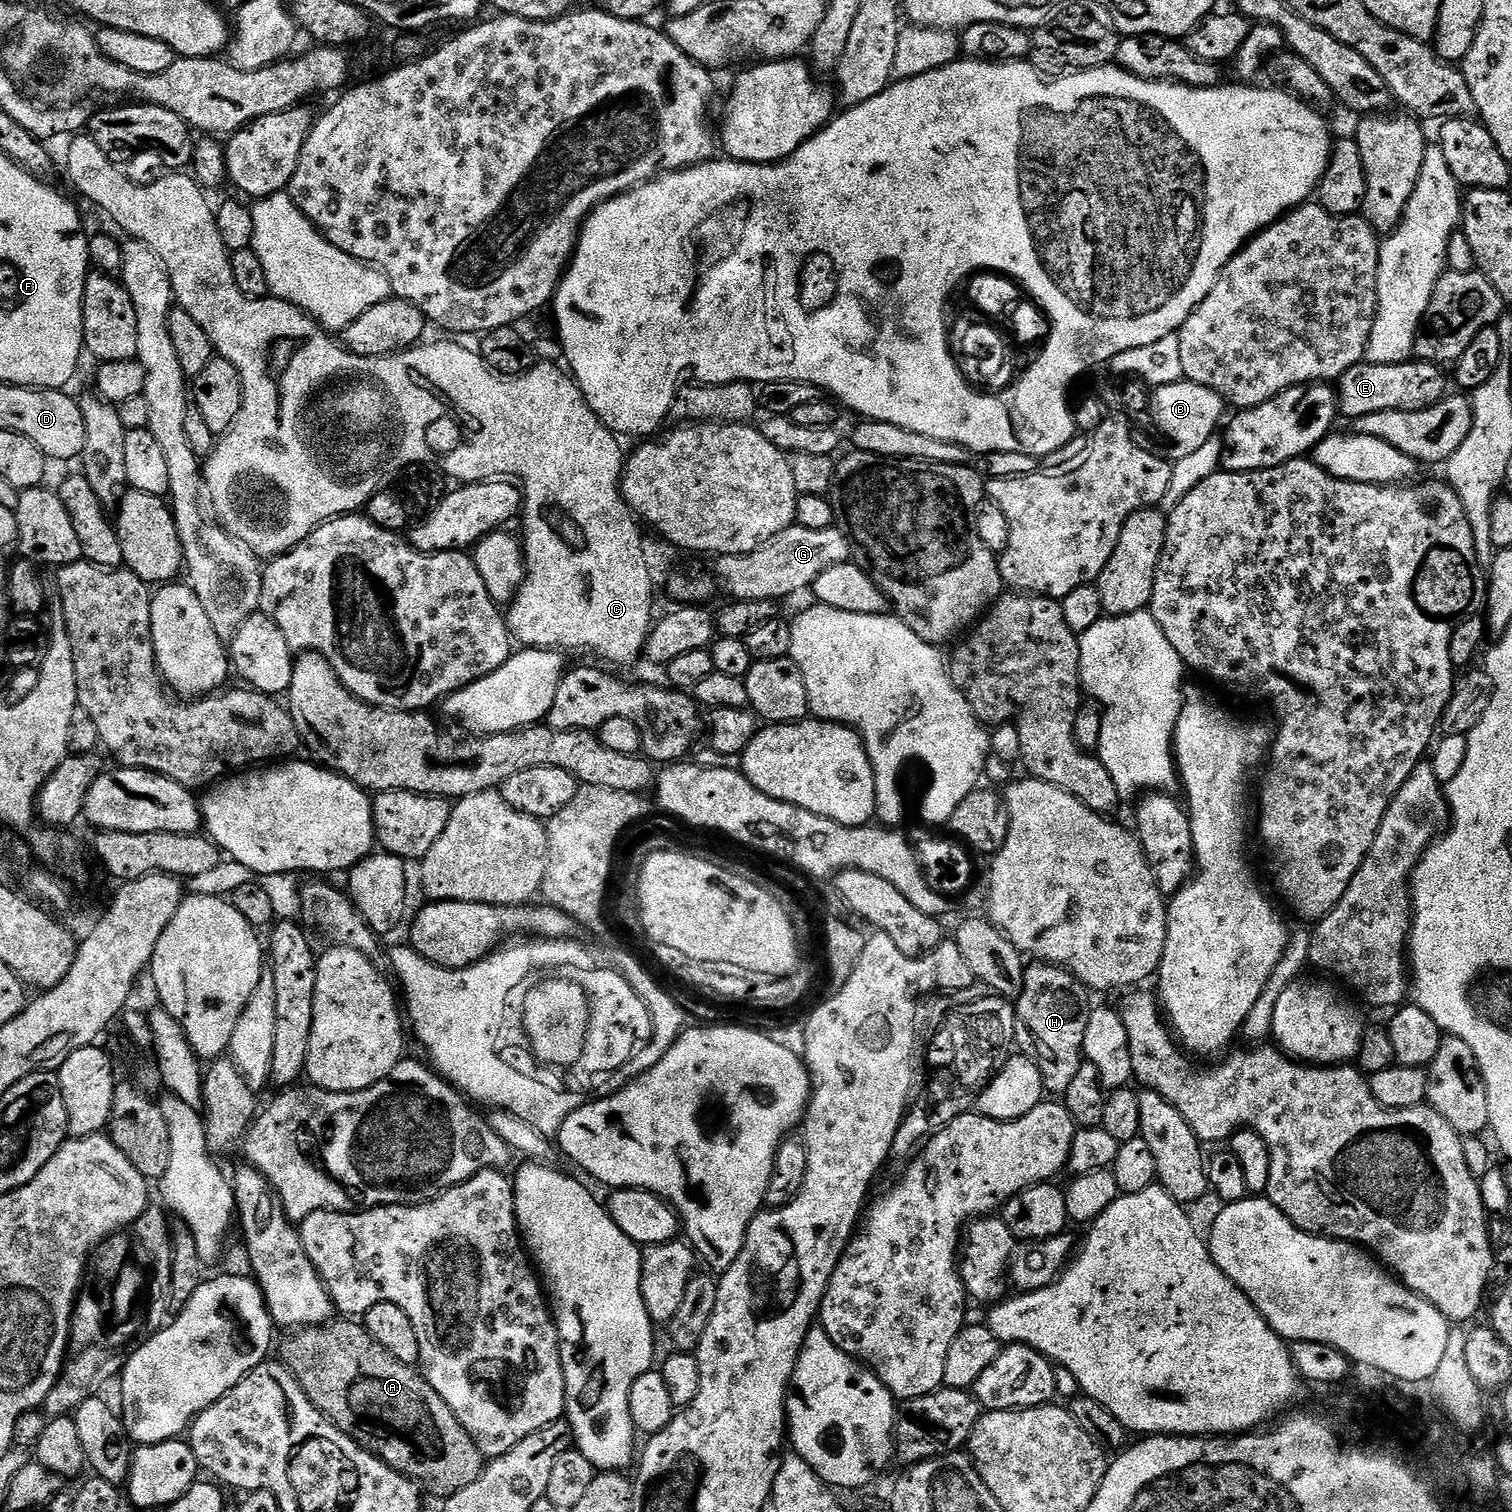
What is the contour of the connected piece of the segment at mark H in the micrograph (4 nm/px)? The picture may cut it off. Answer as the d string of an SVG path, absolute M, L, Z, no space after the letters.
M1032 962L1025 967L1022 994L1016 997L1015 1047L1035 1062L1044 1076L1045 1093L1063 1094L1078 1074L1084 1055L1084 1035L1090 1011L1089 989L1059 964Z

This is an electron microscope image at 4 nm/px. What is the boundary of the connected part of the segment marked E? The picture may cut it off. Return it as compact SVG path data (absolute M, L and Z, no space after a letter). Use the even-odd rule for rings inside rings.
M1415 358L1401 364L1362 363L1350 366L1338 381L1338 412L1341 417L1349 416L1349 421L1366 418L1366 414L1382 414L1386 410L1417 412L1434 406L1449 395L1445 369L1439 364L1431 364Z

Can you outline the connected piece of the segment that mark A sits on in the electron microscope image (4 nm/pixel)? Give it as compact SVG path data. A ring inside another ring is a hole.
M336 1318L318 1328L301 1328L295 1334L289 1336L292 1337L284 1344L282 1363L298 1378L302 1390L306 1390L306 1398L310 1398L310 1402L314 1402L316 1409L335 1428L342 1430L350 1439L356 1440L358 1446L362 1446L367 1452L373 1452L379 1460L386 1462L386 1466L390 1466L394 1471L401 1472L402 1475L416 1481L425 1493L433 1492L434 1495L440 1496L439 1498L458 1494L458 1490L470 1486L470 1482L474 1482L484 1473L486 1457L477 1446L476 1439L464 1429L462 1422L458 1422L454 1410L450 1410L450 1406L446 1406L446 1402L440 1397L438 1390L434 1390L434 1386L430 1386L430 1382L425 1378L423 1371L417 1370L413 1365L406 1362L398 1362L398 1358L394 1358L394 1354L390 1354L390 1350L385 1350L381 1344L374 1342L374 1338L364 1329L363 1323L352 1318Z

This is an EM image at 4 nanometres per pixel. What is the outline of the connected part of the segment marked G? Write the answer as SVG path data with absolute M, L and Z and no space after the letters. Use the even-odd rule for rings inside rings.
M793 526L778 534L770 544L764 544L745 556L725 556L720 576L728 587L732 600L783 601L783 596L811 589L812 583L826 570L853 559L854 549L843 527L833 526L824 530L810 530Z

